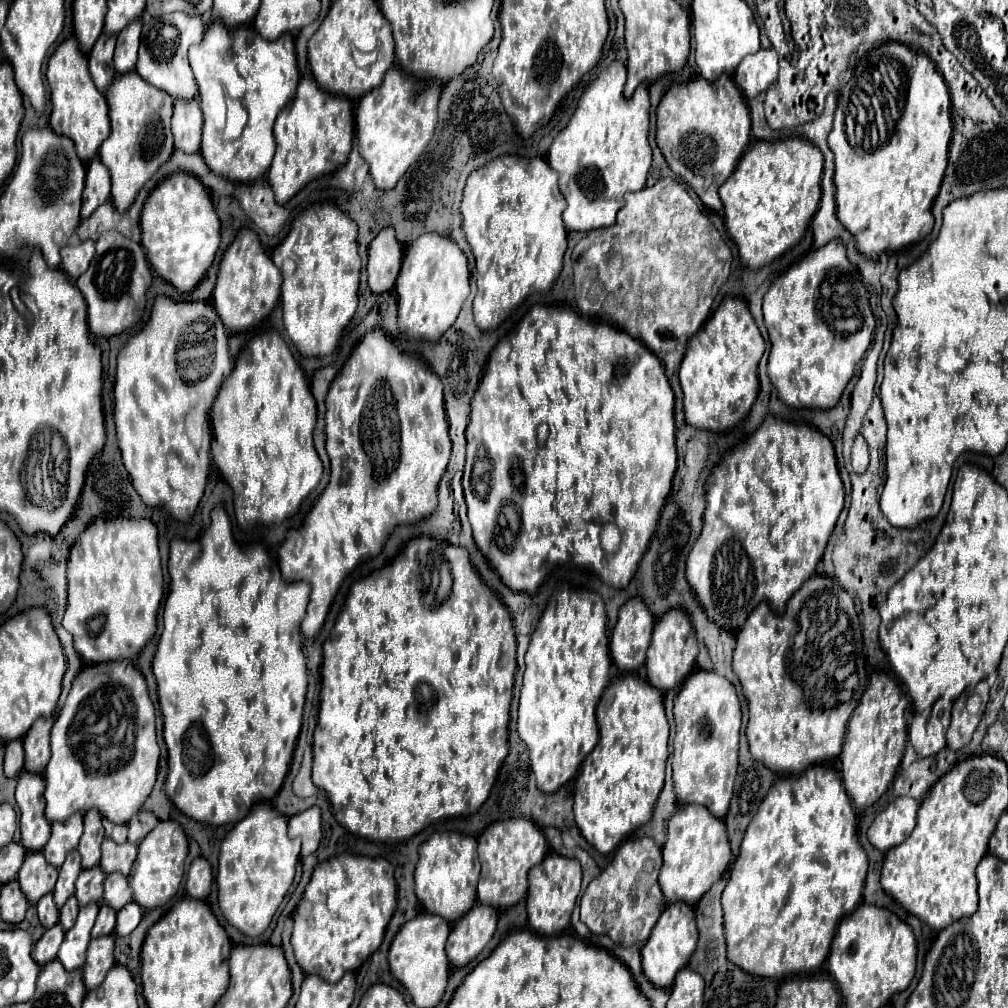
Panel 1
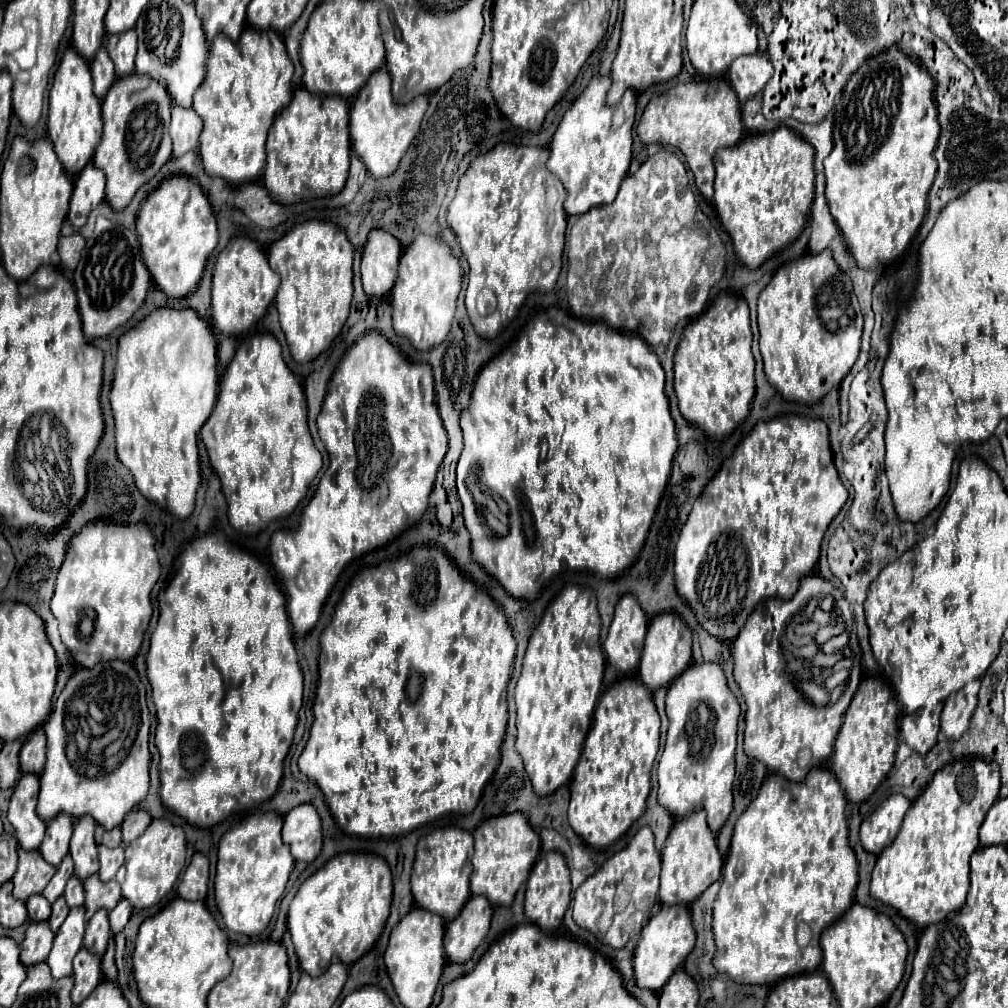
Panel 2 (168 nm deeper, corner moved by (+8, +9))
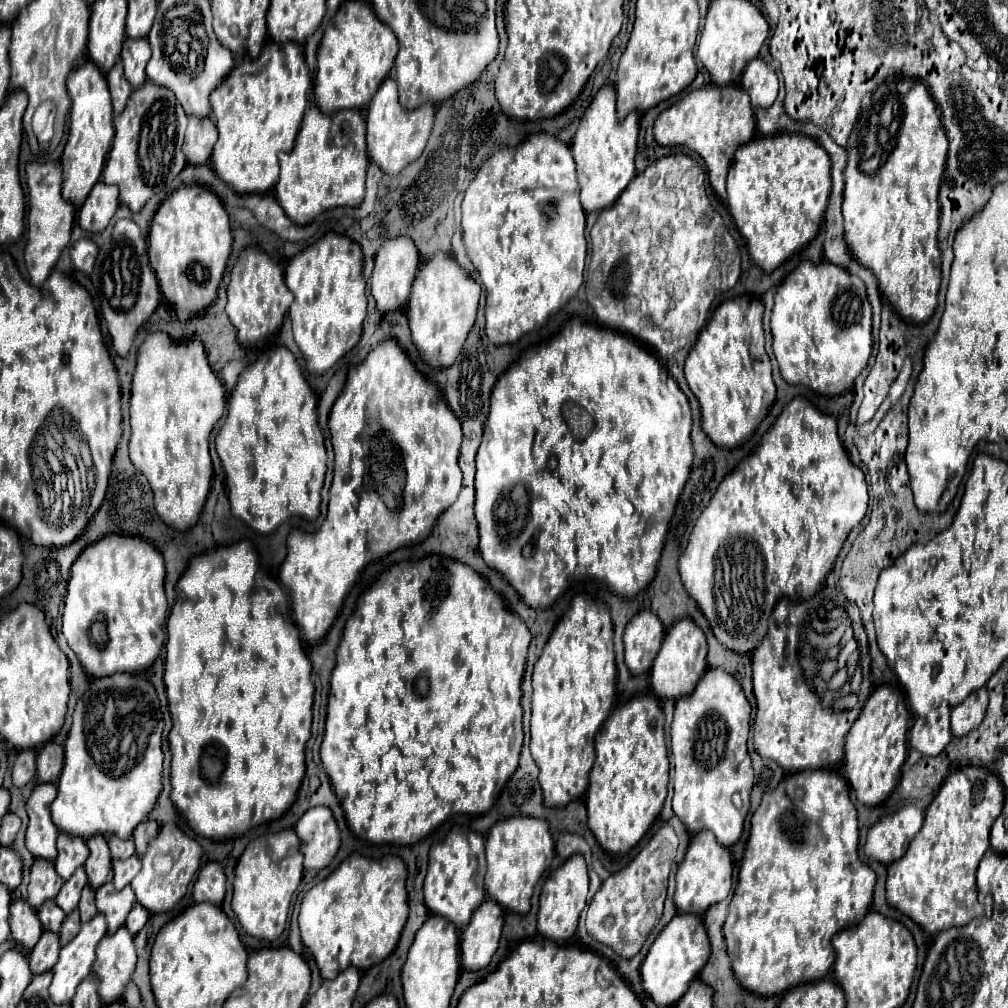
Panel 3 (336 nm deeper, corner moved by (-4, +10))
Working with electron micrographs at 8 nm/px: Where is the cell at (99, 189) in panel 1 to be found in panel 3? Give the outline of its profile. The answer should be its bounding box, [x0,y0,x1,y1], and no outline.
[77,182,119,232]

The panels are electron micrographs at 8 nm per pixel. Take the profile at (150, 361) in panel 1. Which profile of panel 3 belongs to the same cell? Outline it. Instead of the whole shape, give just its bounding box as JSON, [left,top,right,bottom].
[129,332,225,530]

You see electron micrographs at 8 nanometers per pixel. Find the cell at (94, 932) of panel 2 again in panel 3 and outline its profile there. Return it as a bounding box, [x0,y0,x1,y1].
[93,926,137,1004]

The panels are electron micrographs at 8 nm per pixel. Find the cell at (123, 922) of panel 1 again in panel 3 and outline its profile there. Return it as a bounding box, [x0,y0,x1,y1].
[125,904,149,936]

